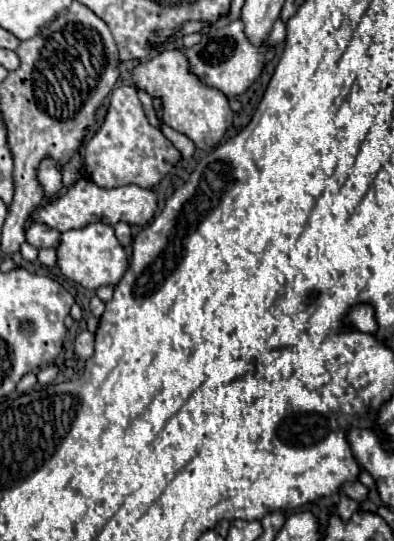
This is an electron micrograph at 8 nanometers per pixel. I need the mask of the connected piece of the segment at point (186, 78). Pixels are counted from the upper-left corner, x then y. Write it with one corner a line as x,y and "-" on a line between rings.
166,48
162,52
156,52
150,60
140,62
132,70
132,82
138,90
148,92
150,98
160,98
162,122
188,136
200,150
212,150
232,124
234,114
228,106
228,98
220,90
206,86
196,74
192,74
184,48

